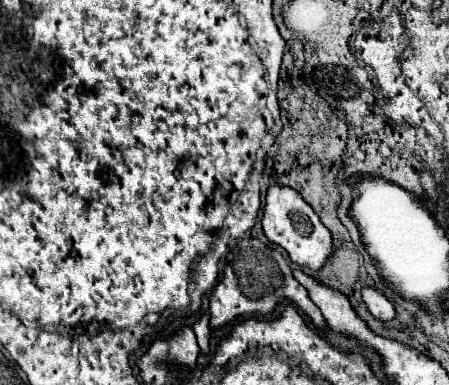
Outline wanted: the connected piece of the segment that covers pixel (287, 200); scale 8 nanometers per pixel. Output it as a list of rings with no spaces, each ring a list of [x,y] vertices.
[[[270,185],[266,191],[266,205],[262,211],[262,229],[270,243],[280,245],[286,249],[288,257],[310,269],[320,269],[326,261],[326,257],[332,253],[332,235],[322,225],[320,217],[314,213],[314,209],[304,203],[300,193],[286,185]]]

